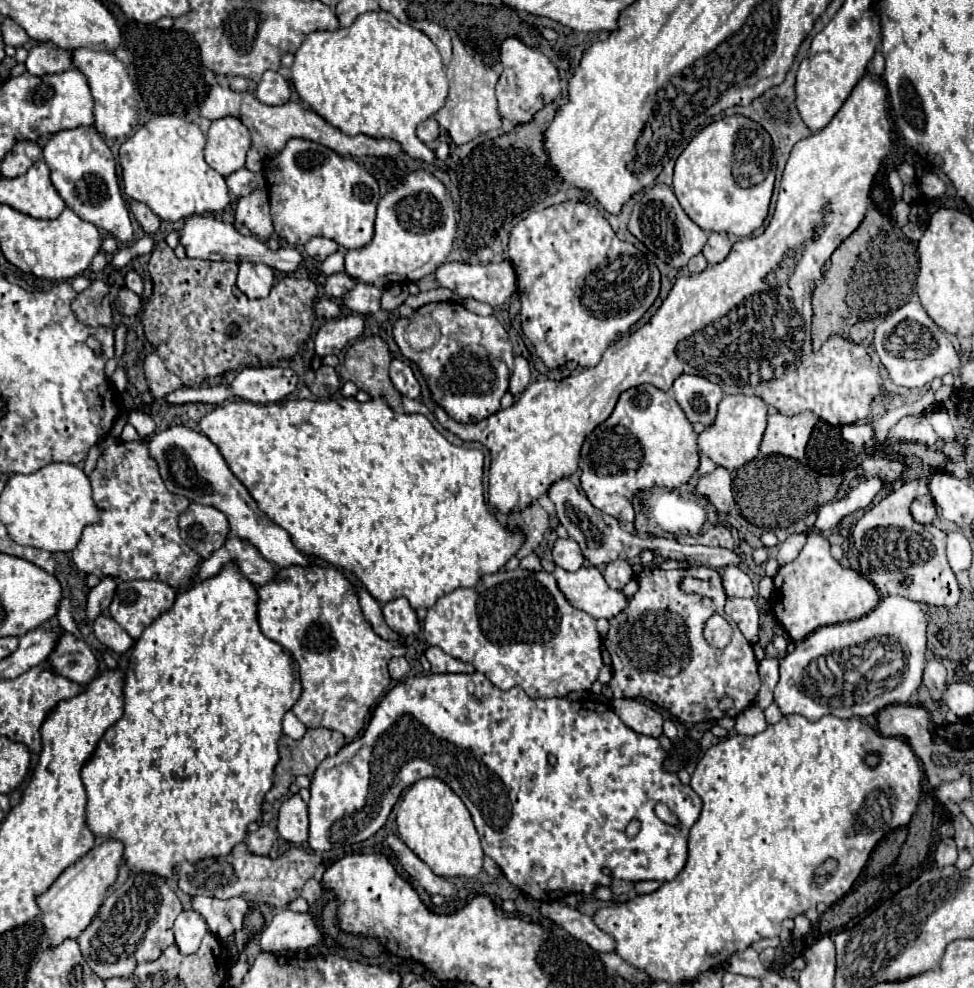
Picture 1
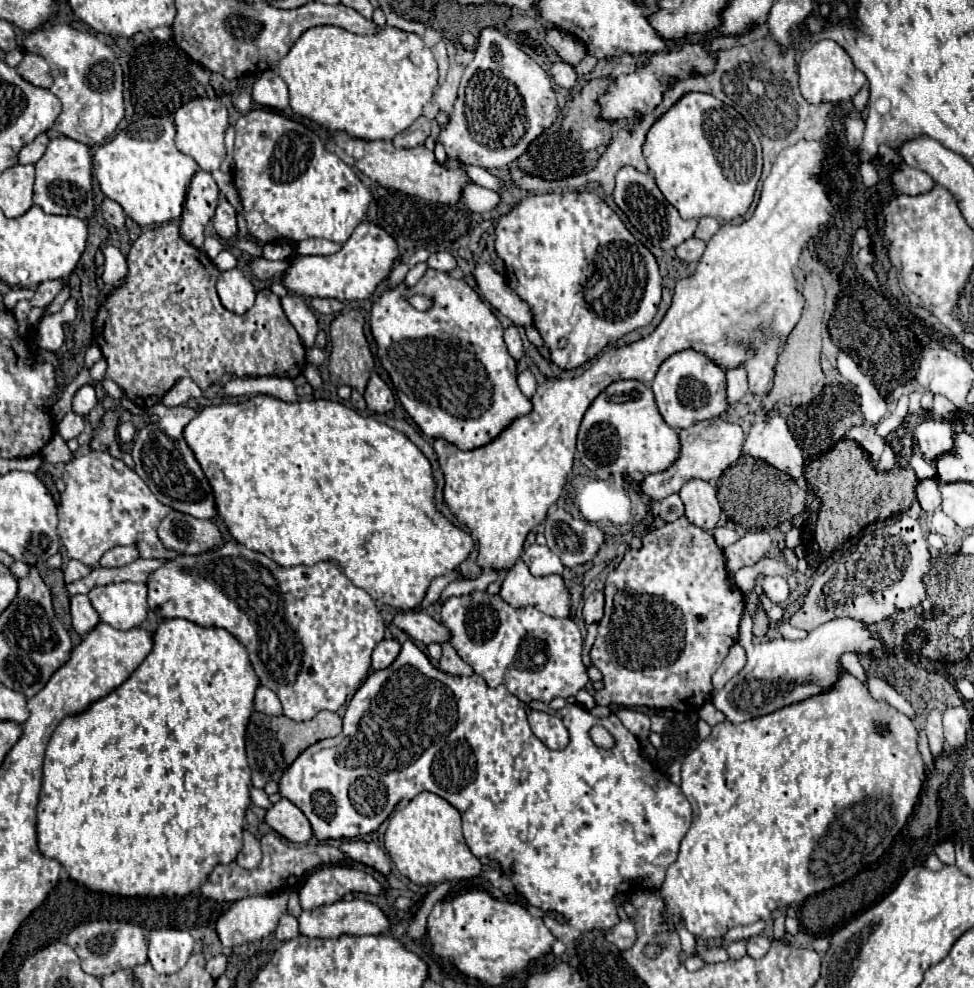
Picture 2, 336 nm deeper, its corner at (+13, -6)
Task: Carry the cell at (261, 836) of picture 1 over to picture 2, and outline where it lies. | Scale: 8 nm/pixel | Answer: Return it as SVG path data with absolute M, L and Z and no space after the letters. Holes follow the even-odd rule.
M244 830L244 846L236 858L238 866L246 868L246 870L252 870L260 864L262 860L262 850L260 850L260 840L256 840L248 830Z

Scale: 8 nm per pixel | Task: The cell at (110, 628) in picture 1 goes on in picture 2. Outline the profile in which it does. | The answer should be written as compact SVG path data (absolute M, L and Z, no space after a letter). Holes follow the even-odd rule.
M76 594L70 598L70 604L72 604L72 626L74 630L86 638L86 634L98 626L100 622L100 616L98 612L92 608L88 596L84 594Z

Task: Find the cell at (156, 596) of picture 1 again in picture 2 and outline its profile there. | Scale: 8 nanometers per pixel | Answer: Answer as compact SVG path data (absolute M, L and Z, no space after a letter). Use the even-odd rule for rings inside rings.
M122 582L96 586L88 592L88 598L98 612L100 620L116 630L140 628L148 614L148 588L146 584Z

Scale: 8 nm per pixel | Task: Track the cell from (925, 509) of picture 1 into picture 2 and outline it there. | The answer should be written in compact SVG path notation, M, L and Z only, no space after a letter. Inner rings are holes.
M928 478L920 480L916 486L916 498L926 512L934 512L940 506L940 492L938 492L938 480Z

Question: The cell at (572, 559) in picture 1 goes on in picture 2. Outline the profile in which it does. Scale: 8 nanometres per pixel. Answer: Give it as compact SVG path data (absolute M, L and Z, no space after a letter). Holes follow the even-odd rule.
M532 544L528 550L524 550L522 560L528 564L528 568L534 576L550 576L550 574L564 572L564 564L548 546Z

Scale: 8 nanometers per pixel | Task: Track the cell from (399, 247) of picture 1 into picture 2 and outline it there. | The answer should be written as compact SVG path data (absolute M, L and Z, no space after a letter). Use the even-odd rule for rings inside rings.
M360 222L340 252L332 256L296 256L284 276L284 284L304 298L320 296L336 300L364 300L390 276L396 258L398 242L394 236L374 222Z

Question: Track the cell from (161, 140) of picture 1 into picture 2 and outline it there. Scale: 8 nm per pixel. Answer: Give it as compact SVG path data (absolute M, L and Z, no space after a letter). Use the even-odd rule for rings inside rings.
M142 118L128 124L112 142L94 154L96 180L106 198L118 202L140 226L176 222L182 218L186 192L198 164L182 154L176 144L176 128L170 118Z

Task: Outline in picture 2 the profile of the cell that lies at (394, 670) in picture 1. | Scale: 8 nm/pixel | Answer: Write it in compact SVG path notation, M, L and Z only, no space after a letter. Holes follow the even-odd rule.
M382 640L372 652L372 670L388 668L400 654L400 644L396 640Z

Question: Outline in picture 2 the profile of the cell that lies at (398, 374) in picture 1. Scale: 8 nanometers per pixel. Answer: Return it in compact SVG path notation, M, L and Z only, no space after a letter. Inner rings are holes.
M372 372L372 376L370 376L370 382L368 382L366 392L364 392L364 398L366 398L368 410L378 412L378 414L390 412L394 408L394 404L396 404L394 392L390 390L390 386L376 372Z

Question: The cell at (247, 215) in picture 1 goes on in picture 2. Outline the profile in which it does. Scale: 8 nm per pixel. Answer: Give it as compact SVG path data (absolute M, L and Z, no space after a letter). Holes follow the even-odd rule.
M222 198L218 208L216 208L216 214L214 214L214 230L216 234L222 238L222 240L230 240L238 234L238 224L236 224L236 212L232 208L232 204Z

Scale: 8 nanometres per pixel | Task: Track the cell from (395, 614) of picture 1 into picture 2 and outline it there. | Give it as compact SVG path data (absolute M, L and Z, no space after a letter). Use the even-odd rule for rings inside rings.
M422 610L396 614L392 624L396 628L404 630L412 640L418 640L418 642L424 642L424 644L448 640L448 630L442 624L438 624L434 618L424 614Z

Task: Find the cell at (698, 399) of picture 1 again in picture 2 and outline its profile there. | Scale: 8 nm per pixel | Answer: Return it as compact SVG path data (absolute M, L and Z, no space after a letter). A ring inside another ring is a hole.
M682 350L664 360L652 382L652 390L664 422L674 430L690 428L700 420L724 416L728 410L724 370L694 350Z

